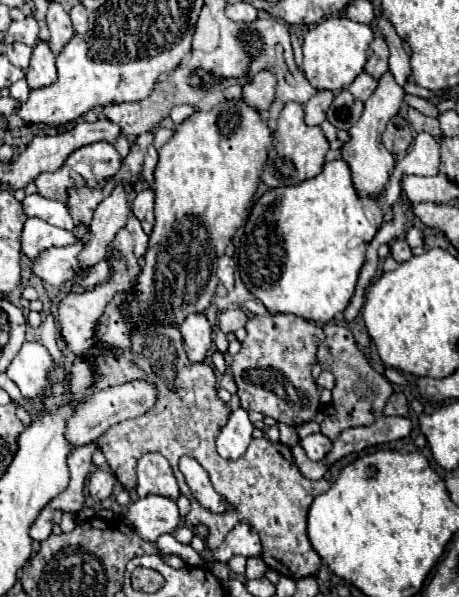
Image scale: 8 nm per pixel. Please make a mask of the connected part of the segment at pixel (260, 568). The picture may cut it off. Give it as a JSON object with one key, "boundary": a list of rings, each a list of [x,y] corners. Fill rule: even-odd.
{"boundary":[[[250,557],[248,565],[246,565],[246,579],[260,579],[266,573],[266,563],[262,561],[262,557]]]}

